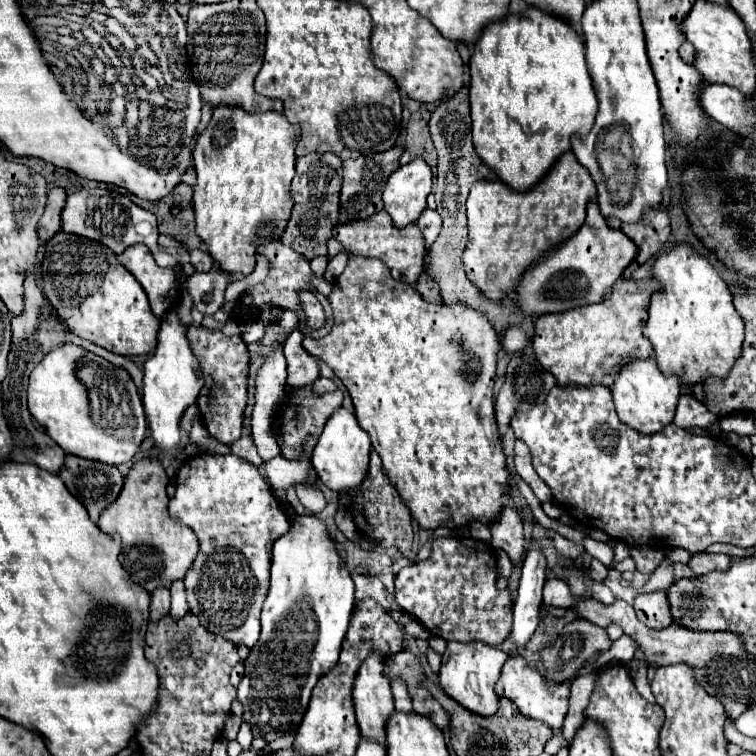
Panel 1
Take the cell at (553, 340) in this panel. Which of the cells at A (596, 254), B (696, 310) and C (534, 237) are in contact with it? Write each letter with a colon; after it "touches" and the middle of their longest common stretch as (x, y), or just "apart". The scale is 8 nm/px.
A: touches (583, 305)
B: touches (648, 315)
C: apart

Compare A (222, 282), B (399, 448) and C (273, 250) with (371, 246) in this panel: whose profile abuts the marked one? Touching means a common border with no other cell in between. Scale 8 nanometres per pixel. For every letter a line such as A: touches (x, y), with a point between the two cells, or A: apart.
A: apart
B: touches (385, 266)
C: apart

